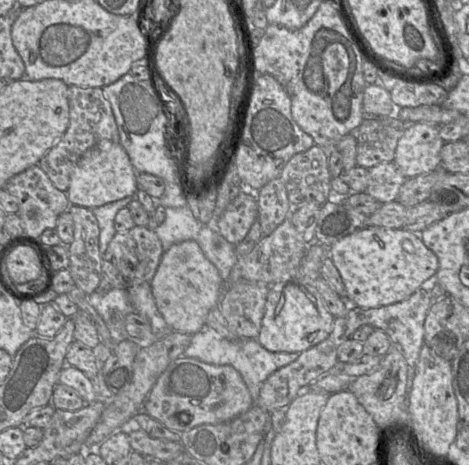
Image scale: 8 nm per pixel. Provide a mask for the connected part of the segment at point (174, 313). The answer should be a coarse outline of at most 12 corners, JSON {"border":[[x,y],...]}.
{"border":[[194,240],[164,251],[150,284],[173,331],[206,327],[225,284]]}

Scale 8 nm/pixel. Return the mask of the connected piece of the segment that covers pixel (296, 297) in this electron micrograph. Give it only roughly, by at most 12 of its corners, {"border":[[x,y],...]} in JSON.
{"border":[[313,287],[269,288],[257,340],[301,353],[334,319]]}

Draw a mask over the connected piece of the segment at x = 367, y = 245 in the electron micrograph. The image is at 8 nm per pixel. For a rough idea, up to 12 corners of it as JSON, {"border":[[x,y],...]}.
{"border":[[367,226],[328,248],[351,306],[409,298],[439,262],[419,233]]}

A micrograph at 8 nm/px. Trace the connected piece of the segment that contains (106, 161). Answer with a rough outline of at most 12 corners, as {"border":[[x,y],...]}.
{"border":[[102,140],[77,161],[66,194],[97,208],[138,190],[121,144]]}

